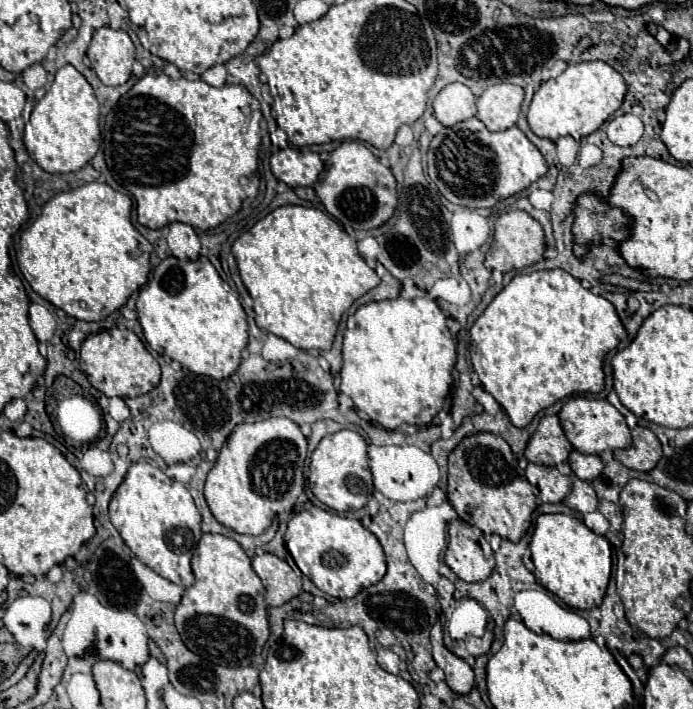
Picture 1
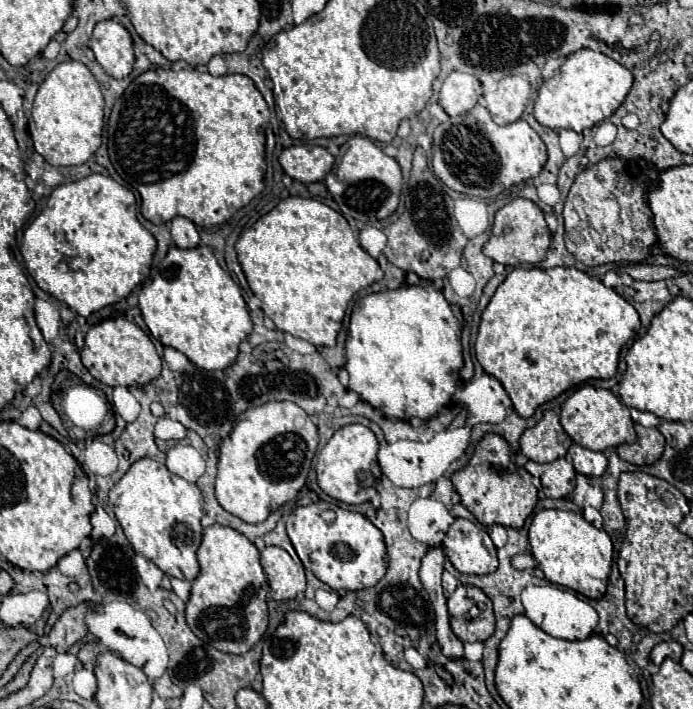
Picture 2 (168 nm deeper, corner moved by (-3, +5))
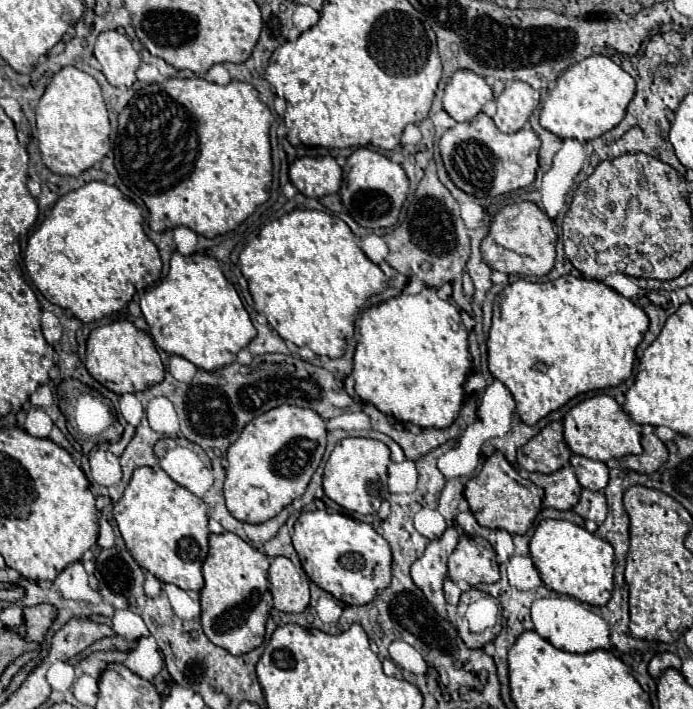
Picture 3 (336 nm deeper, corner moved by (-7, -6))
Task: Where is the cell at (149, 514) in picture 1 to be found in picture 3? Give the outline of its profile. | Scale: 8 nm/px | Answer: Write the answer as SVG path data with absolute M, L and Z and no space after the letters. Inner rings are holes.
M137 467L125 493L113 507L113 517L125 539L129 553L143 569L153 573L159 581L173 583L181 589L199 591L203 587L201 565L207 557L207 537L209 537L207 505L203 499L195 497L185 487L177 485L161 467Z

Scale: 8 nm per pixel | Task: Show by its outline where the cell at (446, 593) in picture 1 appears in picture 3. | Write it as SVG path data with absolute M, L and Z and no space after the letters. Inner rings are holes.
M445 579L445 599L447 599L447 603L451 603L451 605L457 605L459 603L459 595L461 595L461 589L451 581L451 579Z

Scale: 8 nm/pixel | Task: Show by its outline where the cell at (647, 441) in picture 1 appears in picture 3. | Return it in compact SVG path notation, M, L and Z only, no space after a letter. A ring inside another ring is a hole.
M653 433L641 437L643 453L641 455L625 455L623 465L637 473L655 473L667 461L667 447Z

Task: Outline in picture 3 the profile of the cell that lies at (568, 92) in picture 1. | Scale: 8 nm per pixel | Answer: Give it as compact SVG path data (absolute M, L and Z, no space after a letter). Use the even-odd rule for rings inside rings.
M589 55L583 61L571 65L567 71L561 73L561 77L557 79L555 87L549 91L543 107L541 107L541 127L551 131L553 135L561 137L561 139L577 139L577 141L589 141L595 137L601 137L603 133L611 131L613 127L617 127L621 123L621 119L625 117L625 109L629 105L629 101L635 95L635 79L625 73L619 65L615 65L609 57L605 55Z

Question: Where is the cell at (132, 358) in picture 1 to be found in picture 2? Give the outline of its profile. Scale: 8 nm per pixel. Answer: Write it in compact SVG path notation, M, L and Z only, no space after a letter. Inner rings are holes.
M109 318L89 328L85 334L85 346L81 350L81 360L93 378L109 386L143 386L161 372L161 356L157 354L149 336L135 324L125 318Z

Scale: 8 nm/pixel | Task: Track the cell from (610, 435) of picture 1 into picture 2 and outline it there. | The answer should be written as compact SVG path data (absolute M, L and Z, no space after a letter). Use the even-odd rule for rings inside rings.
M589 384L581 386L561 406L561 426L573 438L573 442L597 452L603 452L611 446L619 446L625 442L635 442L635 430L629 408L623 406L611 390L595 388Z

